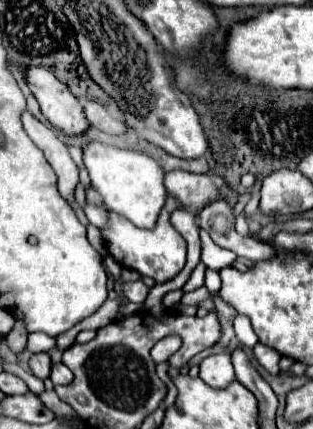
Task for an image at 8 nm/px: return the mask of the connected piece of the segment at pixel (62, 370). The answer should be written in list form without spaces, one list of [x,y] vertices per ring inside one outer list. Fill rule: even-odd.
[[[58,363],[58,365],[52,367],[50,379],[52,379],[54,385],[68,385],[74,379],[74,375],[72,375],[72,371],[64,363]]]

